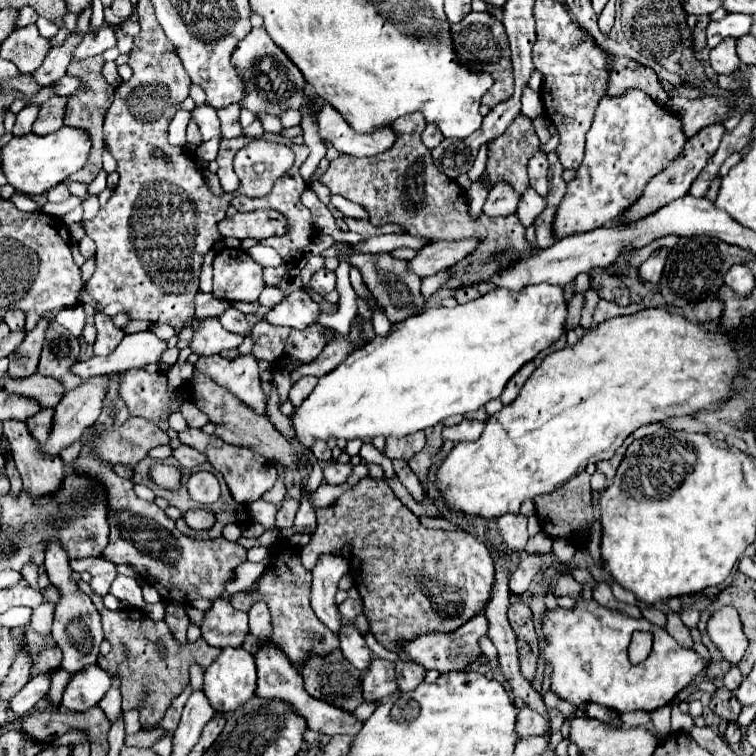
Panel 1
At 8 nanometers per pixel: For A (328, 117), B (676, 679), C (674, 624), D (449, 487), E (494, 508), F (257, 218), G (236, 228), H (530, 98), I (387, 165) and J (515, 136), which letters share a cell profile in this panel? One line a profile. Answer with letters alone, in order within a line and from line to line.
A
B
C
D E
F G
H
I
J

